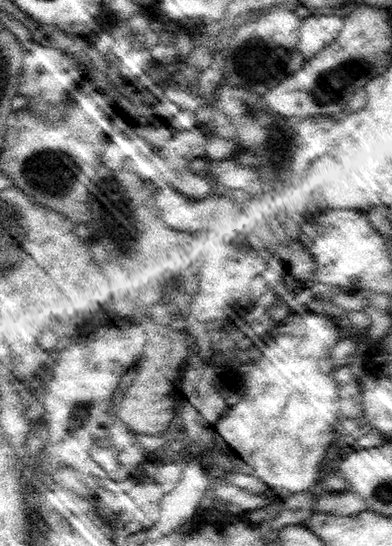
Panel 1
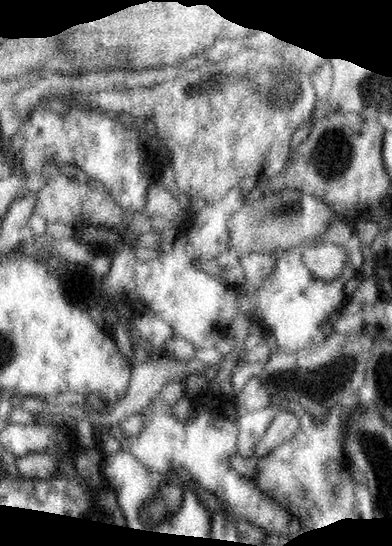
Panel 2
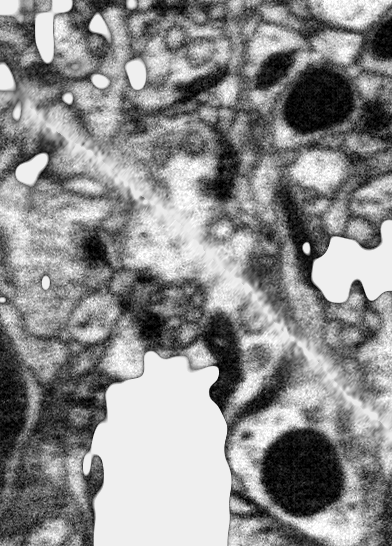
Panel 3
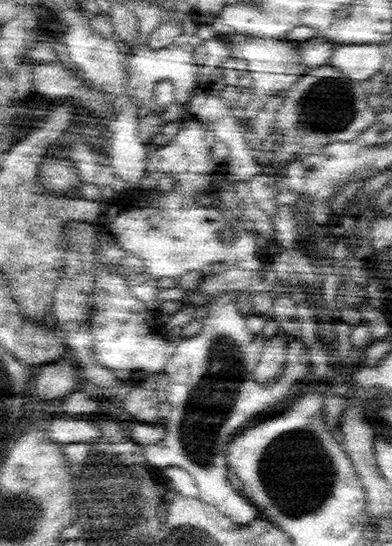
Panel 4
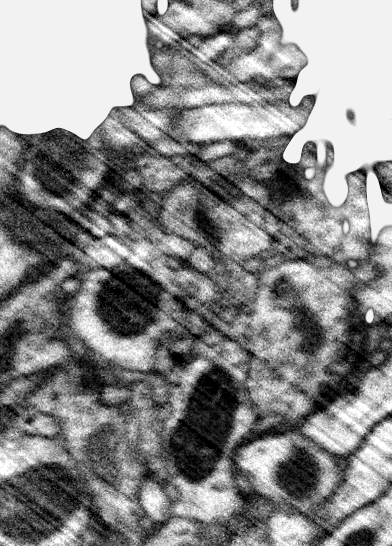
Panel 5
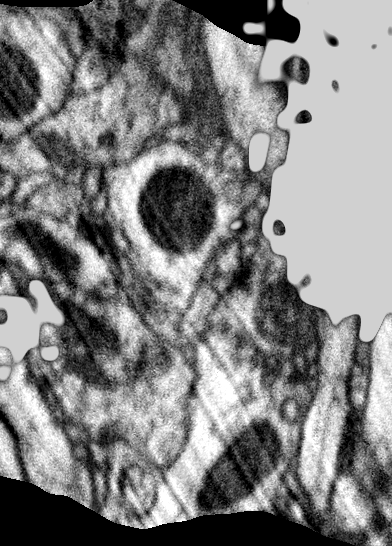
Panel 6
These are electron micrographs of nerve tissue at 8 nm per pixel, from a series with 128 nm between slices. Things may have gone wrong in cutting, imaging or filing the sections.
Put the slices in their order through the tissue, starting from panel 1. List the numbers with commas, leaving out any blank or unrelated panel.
1, 2, 3, 4, 5, 6

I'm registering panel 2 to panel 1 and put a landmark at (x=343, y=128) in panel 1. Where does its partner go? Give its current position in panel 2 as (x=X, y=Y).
(x=327, y=450)

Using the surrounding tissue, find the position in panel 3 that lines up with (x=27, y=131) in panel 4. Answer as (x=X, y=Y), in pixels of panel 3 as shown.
(x=37, y=134)

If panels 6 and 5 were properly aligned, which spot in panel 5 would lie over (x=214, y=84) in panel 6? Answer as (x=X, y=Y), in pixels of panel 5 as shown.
(x=10, y=295)

